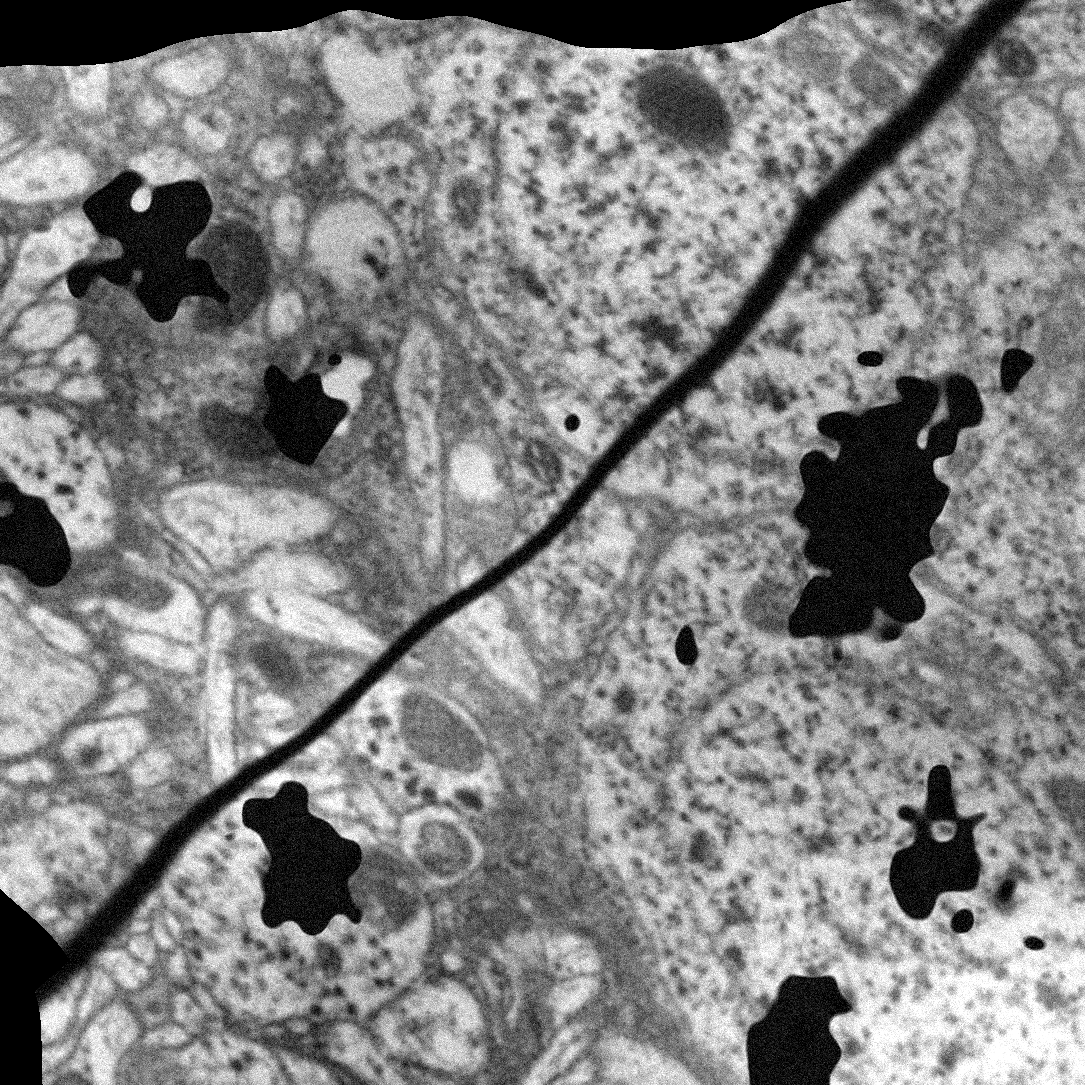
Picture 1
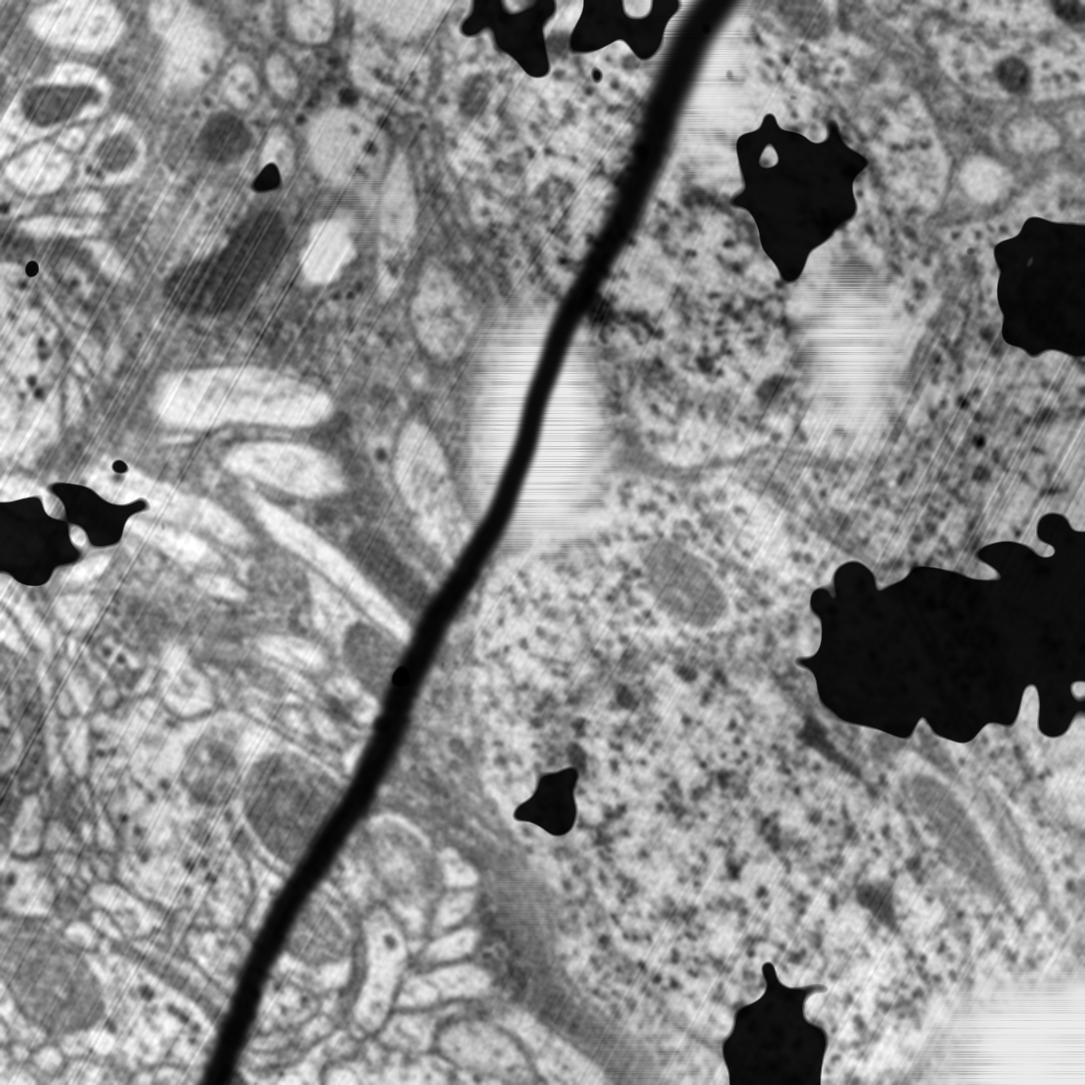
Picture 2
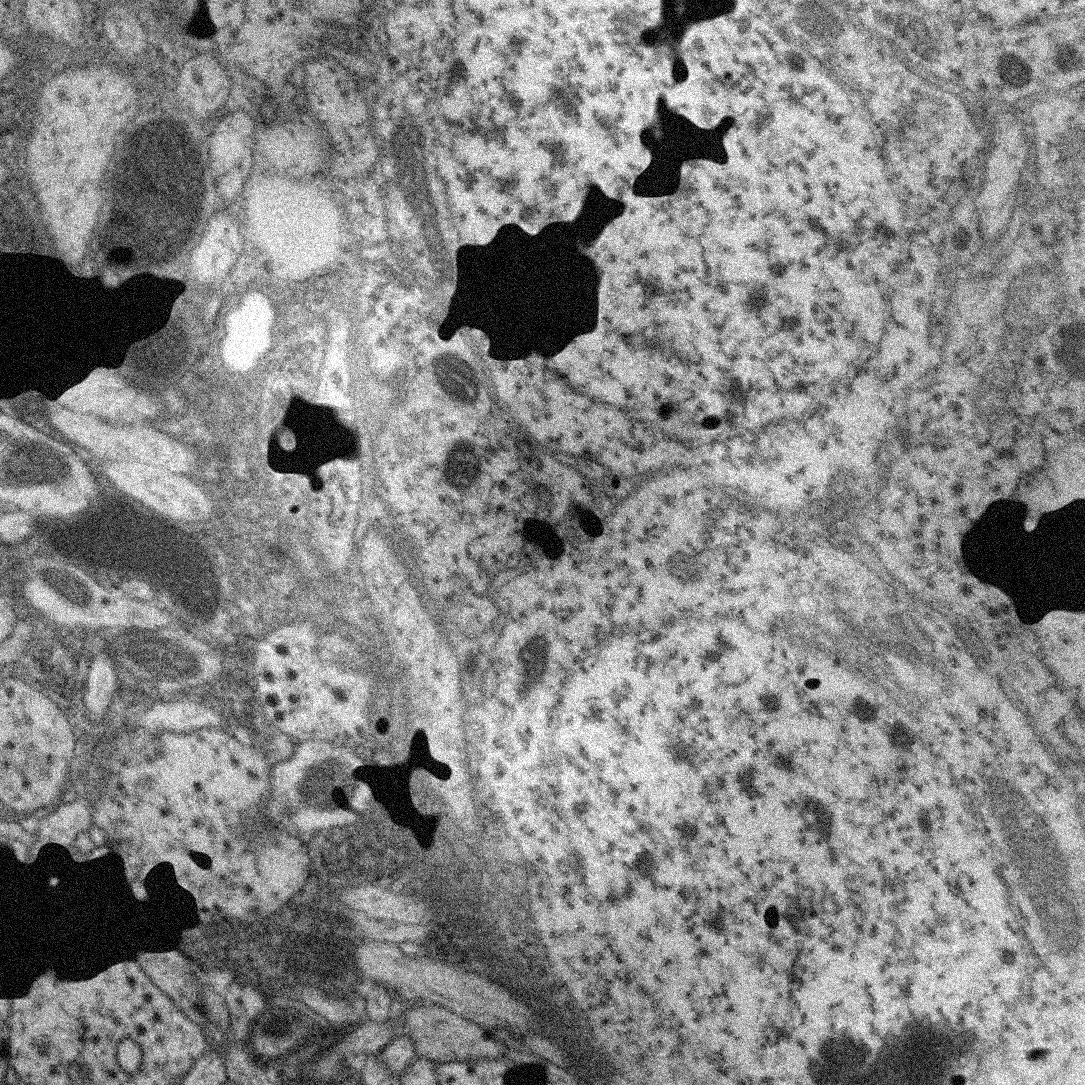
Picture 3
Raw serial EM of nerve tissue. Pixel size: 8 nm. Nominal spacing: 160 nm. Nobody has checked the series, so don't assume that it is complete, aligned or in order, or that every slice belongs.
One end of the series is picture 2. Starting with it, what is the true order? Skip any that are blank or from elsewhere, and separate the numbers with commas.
2, 1, 3

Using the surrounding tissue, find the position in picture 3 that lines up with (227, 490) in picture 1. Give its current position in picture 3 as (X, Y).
(152, 375)

